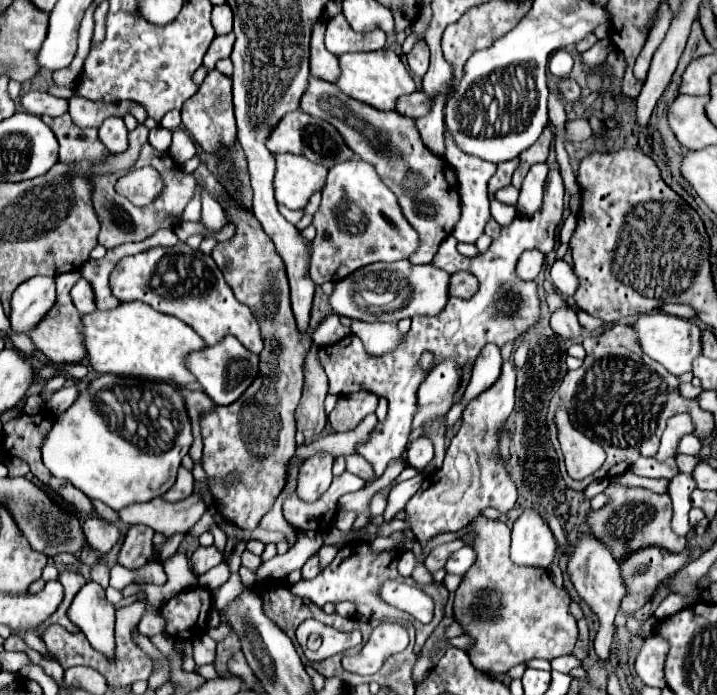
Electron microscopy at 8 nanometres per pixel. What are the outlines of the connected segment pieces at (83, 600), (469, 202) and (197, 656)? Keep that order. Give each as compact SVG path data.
M96 582L84 584L68 608L68 618L84 632L92 648L102 652L108 660L114 658L116 650L114 614L116 610L106 600L104 588Z
M444 132L444 138L446 138L446 162L450 164L450 168L454 168L456 176L458 176L458 192L460 192L460 208L462 208L460 220L458 220L452 236L458 242L476 242L478 236L484 232L484 226L490 218L490 204L488 204L486 186L488 186L488 180L492 178L492 174L496 172L496 164L484 162L480 158L474 158L474 156L460 152L448 132Z
M204 634L204 636L194 640L194 660L196 660L196 666L212 664L214 662L214 654L216 654L216 642L208 634Z

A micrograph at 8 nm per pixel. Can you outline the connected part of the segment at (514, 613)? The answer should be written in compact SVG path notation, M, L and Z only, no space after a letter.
M476 516L468 530L474 534L476 562L464 574L454 594L454 618L474 640L468 648L476 670L500 676L530 658L554 660L572 654L578 638L576 618L570 614L570 594L558 588L544 568L512 564L508 558L510 528L500 520Z

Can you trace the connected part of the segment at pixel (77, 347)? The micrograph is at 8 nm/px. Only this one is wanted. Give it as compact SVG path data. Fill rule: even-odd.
M66 272L56 276L56 304L52 306L52 310L44 316L44 320L40 320L38 326L34 326L30 332L26 332L30 336L30 340L34 342L34 346L54 364L66 364L66 362L80 362L86 352L84 352L84 344L82 340L82 330L80 330L80 312L74 308L72 300L70 300L70 288L80 280L80 272Z

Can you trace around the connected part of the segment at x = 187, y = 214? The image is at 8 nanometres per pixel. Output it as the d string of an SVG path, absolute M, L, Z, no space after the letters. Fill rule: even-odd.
M197 184L195 187L195 193L192 200L186 206L186 210L182 213L182 216L176 218L176 221L184 222L199 222L201 219L201 196L200 196L200 187Z

